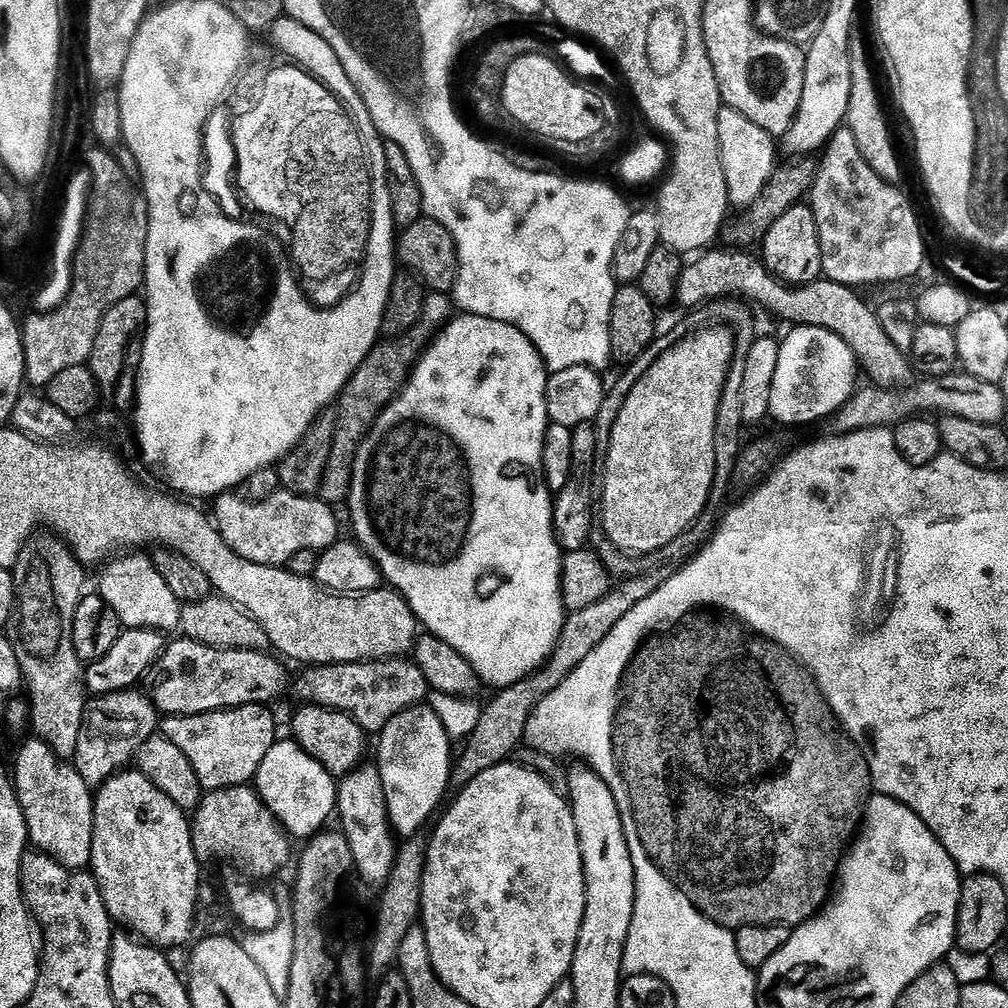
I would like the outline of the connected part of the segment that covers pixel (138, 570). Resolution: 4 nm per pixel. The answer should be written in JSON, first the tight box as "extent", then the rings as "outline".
{"extent":[98,554,181,634],"outline":[[[124,554],[113,559],[103,569],[105,572],[100,576],[98,594],[108,603],[110,610],[118,614],[124,628],[148,628],[161,634],[175,633],[180,627],[181,602],[174,598],[174,593],[170,586],[166,586],[162,574],[158,574],[151,555],[140,555],[144,554]]]}

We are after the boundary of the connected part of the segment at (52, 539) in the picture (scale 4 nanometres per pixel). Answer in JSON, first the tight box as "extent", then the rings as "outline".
{"extent":[14,534,86,758],"outline":[[[51,534],[52,536],[40,536],[28,541],[24,545],[24,550],[21,552],[20,557],[16,559],[14,565],[14,575],[16,578],[16,602],[18,605],[18,624],[20,620],[20,633],[14,636],[15,643],[18,645],[20,653],[20,665],[24,671],[24,678],[26,681],[26,692],[32,695],[30,699],[30,728],[33,728],[35,735],[39,739],[52,747],[54,754],[65,758],[75,757],[78,750],[78,738],[82,738],[82,726],[84,725],[84,710],[86,707],[86,664],[81,660],[76,652],[74,646],[74,614],[78,610],[78,602],[86,595],[86,588],[84,588],[84,572],[86,572],[85,565],[81,564],[80,559],[76,557],[75,552],[68,547],[67,543],[59,535]]]}

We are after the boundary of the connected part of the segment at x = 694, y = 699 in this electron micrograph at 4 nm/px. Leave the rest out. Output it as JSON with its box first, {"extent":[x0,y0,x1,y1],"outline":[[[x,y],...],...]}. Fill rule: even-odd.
{"extent":[612,614,873,930],"outline":[[[720,614],[712,615],[716,616],[689,619],[669,644],[654,649],[649,656],[641,655],[631,669],[632,693],[629,696],[627,693],[617,715],[612,743],[616,745],[623,783],[632,797],[632,816],[649,858],[672,879],[674,887],[680,888],[682,894],[686,894],[686,898],[715,924],[729,930],[755,924],[799,926],[809,916],[816,915],[829,899],[838,872],[837,857],[849,847],[864,819],[864,810],[873,791],[872,775],[863,752],[836,719],[815,676],[775,642],[756,638],[747,648],[744,645],[745,625]]]}

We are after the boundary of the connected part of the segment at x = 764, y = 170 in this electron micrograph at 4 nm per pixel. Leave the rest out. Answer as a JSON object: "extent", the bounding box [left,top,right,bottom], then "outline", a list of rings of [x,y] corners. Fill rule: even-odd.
{"extent":[718,106,778,210],"outline":[[[724,106],[718,114],[718,146],[726,174],[728,203],[736,210],[748,208],[760,197],[778,167],[777,141],[769,132],[762,130],[762,126],[754,126],[754,122],[746,118],[746,114]]]}

